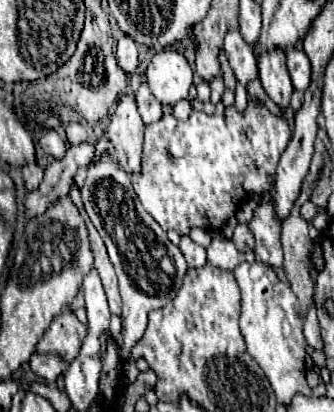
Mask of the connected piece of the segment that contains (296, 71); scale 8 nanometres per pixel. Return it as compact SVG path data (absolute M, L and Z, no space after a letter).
M290 48L286 50L286 56L288 56L288 72L290 72L294 88L306 90L310 86L310 74L312 74L312 66L306 52Z

